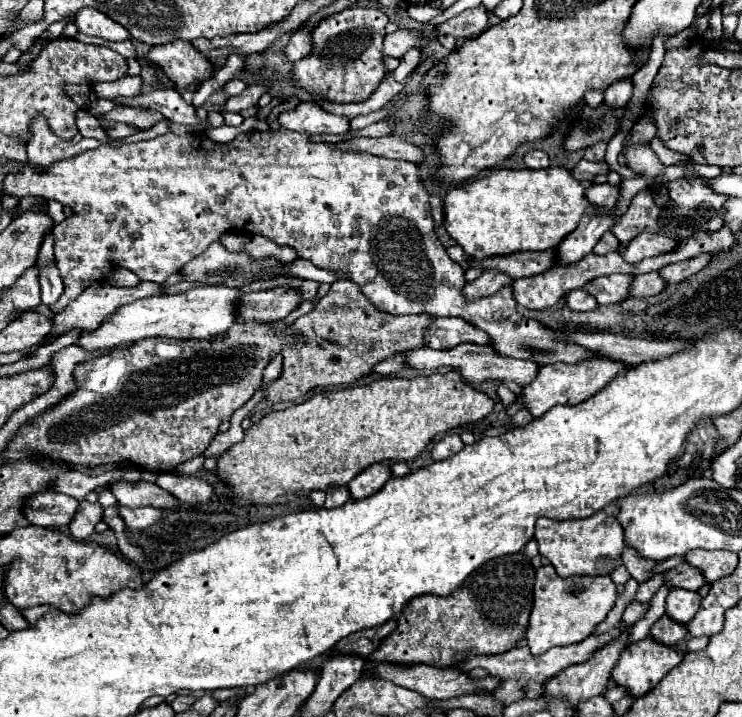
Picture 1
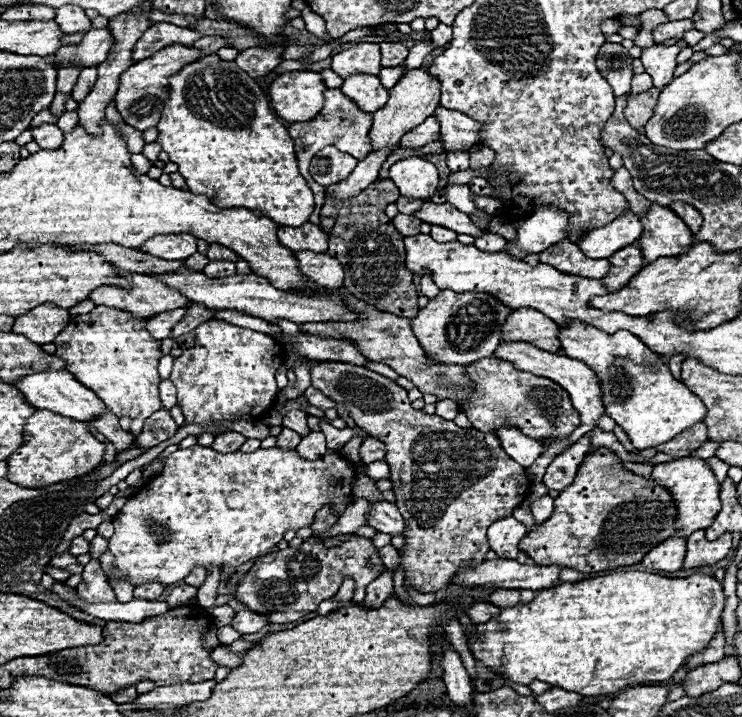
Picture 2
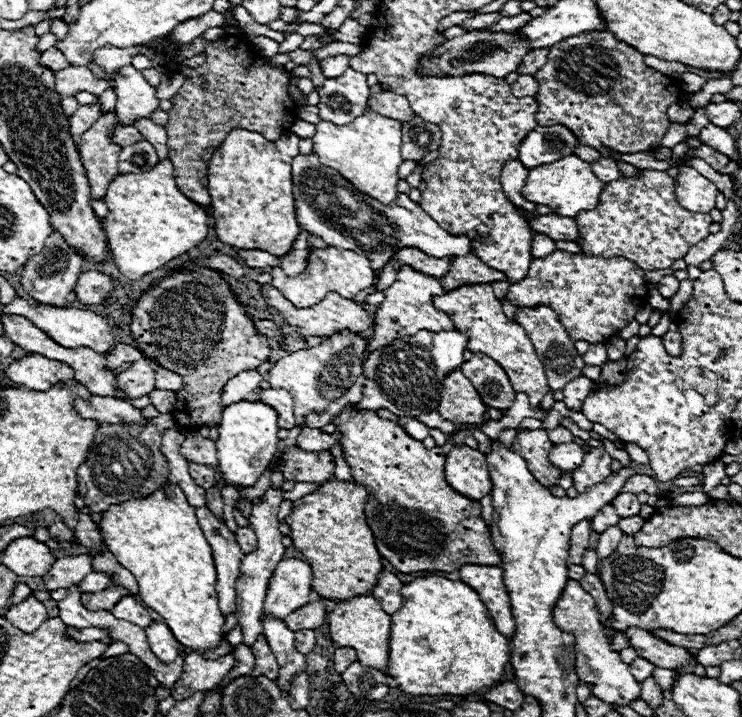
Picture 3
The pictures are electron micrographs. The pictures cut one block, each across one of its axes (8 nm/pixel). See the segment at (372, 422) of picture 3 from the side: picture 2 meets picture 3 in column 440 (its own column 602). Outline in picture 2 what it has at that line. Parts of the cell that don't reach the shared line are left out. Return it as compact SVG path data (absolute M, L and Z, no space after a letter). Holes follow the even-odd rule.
M608 448L586 454L574 480L554 498L552 516L530 530L518 544L538 566L568 566L580 572L602 572L632 566L650 548L674 534L672 496L638 474L624 470Z

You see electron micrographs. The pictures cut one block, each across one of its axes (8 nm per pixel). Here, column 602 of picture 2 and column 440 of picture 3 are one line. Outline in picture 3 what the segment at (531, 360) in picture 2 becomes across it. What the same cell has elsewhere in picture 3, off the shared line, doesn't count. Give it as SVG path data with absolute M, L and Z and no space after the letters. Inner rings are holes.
M458 368L444 380L444 396L440 402L440 416L444 420L456 422L456 424L486 424L486 410L488 406L482 402L480 394L472 386L472 382L462 374Z

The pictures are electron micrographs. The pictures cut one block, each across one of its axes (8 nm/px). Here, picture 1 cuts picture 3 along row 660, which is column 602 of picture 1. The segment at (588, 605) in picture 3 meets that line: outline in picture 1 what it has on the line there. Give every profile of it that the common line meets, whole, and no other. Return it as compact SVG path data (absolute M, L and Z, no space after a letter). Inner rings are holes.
M552 566L536 570L534 602L526 642L532 656L540 656L552 646L570 646L588 638L614 606L616 584L610 576L572 576L560 578Z

